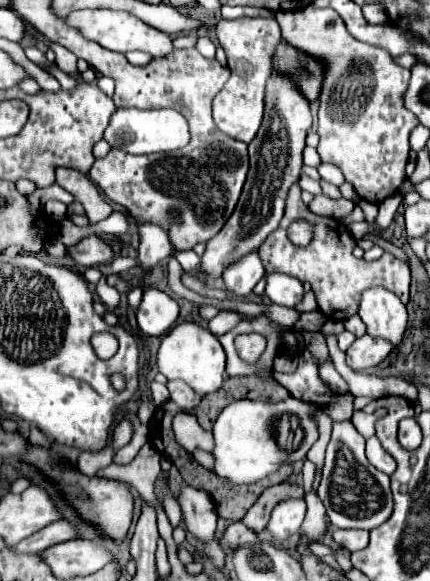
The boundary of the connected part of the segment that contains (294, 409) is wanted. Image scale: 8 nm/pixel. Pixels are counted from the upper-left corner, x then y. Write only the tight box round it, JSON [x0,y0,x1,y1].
[211,396,317,486]

